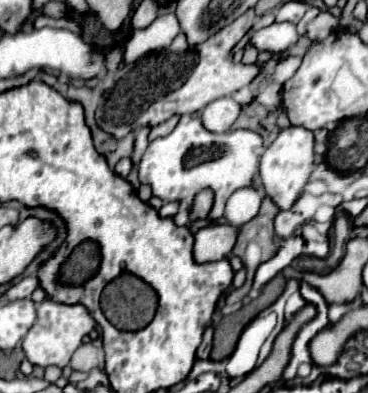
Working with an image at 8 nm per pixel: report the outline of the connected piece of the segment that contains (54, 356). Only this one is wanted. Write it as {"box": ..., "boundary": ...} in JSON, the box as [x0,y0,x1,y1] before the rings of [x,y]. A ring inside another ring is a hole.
{"box":[22,300,95,368],"boundary":[[[43,300],[37,306],[37,322],[31,326],[31,330],[22,342],[25,357],[34,366],[59,366],[65,368],[73,356],[73,352],[81,346],[83,336],[87,336],[95,328],[95,320],[81,304],[59,304],[53,300]]]}

